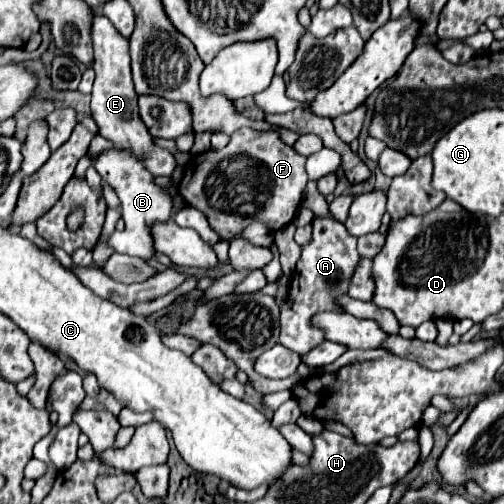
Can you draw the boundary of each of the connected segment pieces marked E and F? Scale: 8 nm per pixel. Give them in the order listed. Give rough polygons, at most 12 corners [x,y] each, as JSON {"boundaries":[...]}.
{"boundaries":[[[101,14],[91,114],[99,134],[171,176],[173,154],[137,114],[129,40]],[[241,128],[187,162],[179,194],[227,240],[301,208],[305,156]]]}

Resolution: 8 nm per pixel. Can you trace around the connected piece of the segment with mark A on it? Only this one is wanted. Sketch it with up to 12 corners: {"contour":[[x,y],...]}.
{"contour":[[315,218],[281,306],[279,342],[307,354],[323,342],[321,310],[357,268],[357,238]]}

